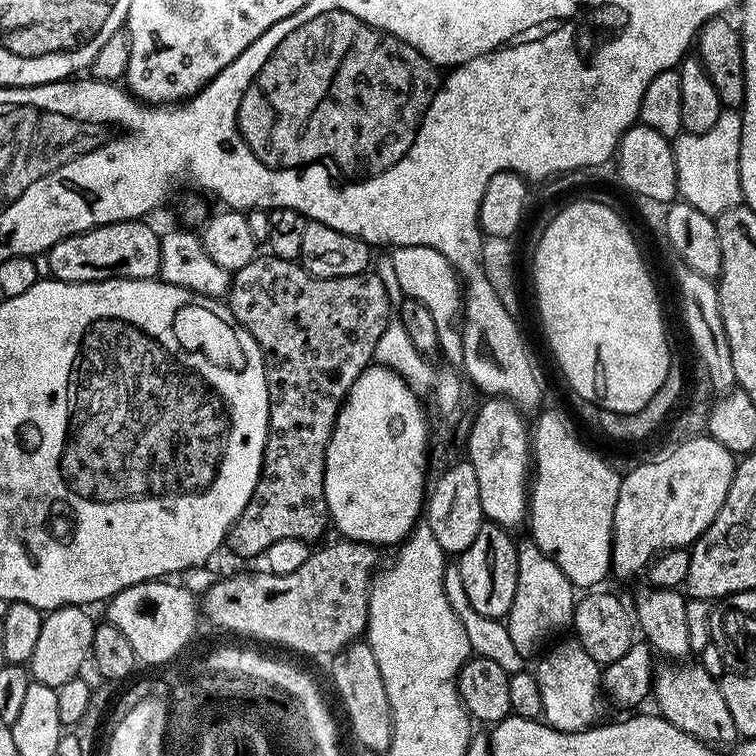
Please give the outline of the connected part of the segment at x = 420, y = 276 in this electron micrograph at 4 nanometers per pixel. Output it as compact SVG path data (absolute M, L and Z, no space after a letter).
M410 246L398 247L391 251L394 262L394 274L397 275L401 293L416 301L422 302L433 315L438 331L439 353L444 362L454 370L463 369L465 362L464 335L452 326L452 320L461 313L463 307L460 280L451 264L446 262L433 247Z

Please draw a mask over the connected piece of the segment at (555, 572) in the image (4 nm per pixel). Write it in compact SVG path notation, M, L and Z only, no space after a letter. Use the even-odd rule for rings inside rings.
M531 537L520 538L518 550L518 583L514 601L506 617L508 637L526 658L535 657L544 647L544 640L572 621L576 601L576 588L559 570L558 564L537 546Z

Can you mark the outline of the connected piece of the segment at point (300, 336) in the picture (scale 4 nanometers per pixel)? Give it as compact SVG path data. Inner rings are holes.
M260 254L250 262L250 266L242 266L242 270L238 270L231 277L231 288L226 295L226 303L228 311L232 313L232 319L251 334L262 350L270 394L270 422L268 423L268 441L264 451L264 468L260 472L260 481L250 502L246 502L246 510L242 510L238 522L234 522L234 526L228 532L226 548L236 556L260 556L267 548L272 548L275 544L282 543L283 540L316 540L323 534L324 527L329 527L330 517L324 489L326 446L330 442L330 434L336 425L336 415L340 413L340 405L348 397L350 386L354 386L358 374L362 374L373 363L378 338L382 338L382 330L386 330L386 326L393 319L394 302L386 294L386 286L382 286L382 278L378 278L375 271L369 270L346 278L318 278L309 274L303 264L295 260L283 260L271 254Z

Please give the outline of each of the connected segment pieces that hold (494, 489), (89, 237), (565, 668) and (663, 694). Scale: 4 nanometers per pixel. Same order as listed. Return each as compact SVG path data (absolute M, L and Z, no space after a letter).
M488 398L485 404L473 415L472 429L466 441L468 447L467 463L474 466L478 477L478 494L482 501L485 521L497 524L499 528L516 530L520 523L525 523L530 512L530 424L525 413L521 412L509 400Z
M143 219L103 224L89 232L62 238L48 249L48 268L55 279L67 284L93 284L96 280L155 280L160 274L161 233Z
M568 638L565 644L550 648L539 657L540 665L534 668L538 690L542 694L544 723L563 732L593 727L597 723L596 711L602 701L601 665L596 664L594 658L590 658L590 654L586 654L586 650L582 650L575 639Z
M664 662L655 669L652 677L651 695L656 696L659 715L663 716L678 730L686 730L694 738L704 744L732 746L737 743L738 733L734 726L734 717L726 706L726 698L722 698L720 681L711 676L699 663L692 662Z

